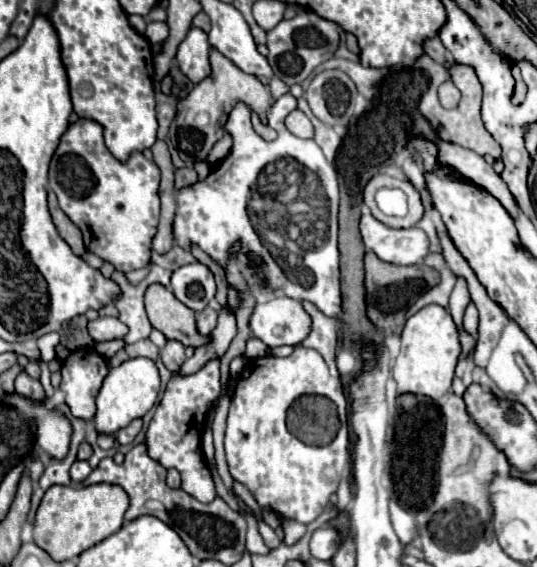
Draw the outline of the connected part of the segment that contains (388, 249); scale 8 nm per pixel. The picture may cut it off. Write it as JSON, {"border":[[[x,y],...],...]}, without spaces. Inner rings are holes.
{"border":[[[363,214],[359,230],[365,246],[385,262],[411,266],[419,264],[429,254],[429,240],[419,228],[389,228],[371,214]]]}

